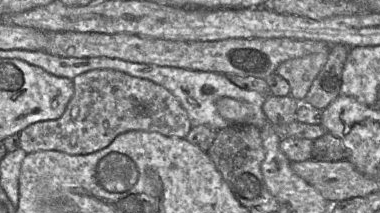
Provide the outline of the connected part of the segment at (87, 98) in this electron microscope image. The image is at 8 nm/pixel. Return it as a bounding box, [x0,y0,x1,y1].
[19,69,191,155]

